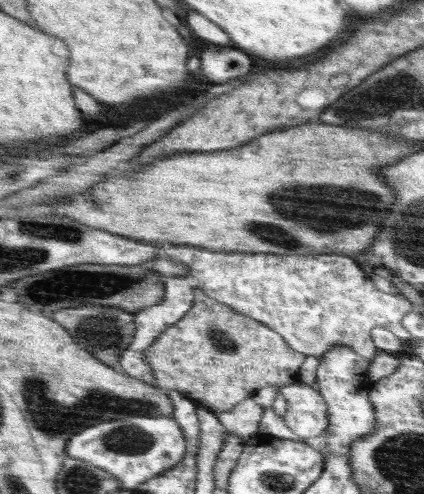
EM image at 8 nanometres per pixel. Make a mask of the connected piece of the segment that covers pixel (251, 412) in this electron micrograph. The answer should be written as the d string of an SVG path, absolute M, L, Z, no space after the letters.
M249 396L248 399L242 399L238 405L234 405L232 411L208 410L218 416L218 419L230 435L244 439L251 437L257 432L263 411L262 406L256 404L252 396Z

